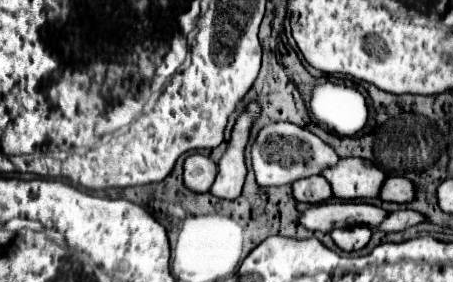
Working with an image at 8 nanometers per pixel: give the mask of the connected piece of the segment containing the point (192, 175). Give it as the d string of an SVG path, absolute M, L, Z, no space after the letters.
M194 153L184 161L184 185L194 193L206 193L216 177L216 163L210 157Z

